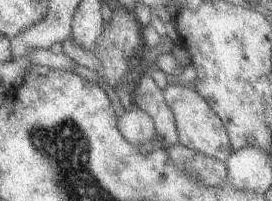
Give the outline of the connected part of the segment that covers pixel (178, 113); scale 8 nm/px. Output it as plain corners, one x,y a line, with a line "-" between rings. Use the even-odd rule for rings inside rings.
169,83
163,89
163,103
167,105
167,109
173,115
175,129
177,129
177,143
185,149
213,157
223,163
223,159
231,153
231,149
227,145
225,129
221,125
221,121
217,119
217,115
209,109
209,105
195,93
195,89
187,89
183,83
175,83
175,85

